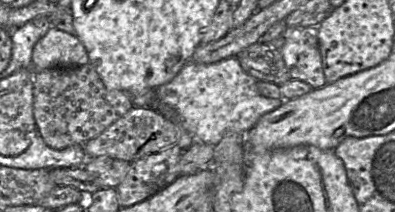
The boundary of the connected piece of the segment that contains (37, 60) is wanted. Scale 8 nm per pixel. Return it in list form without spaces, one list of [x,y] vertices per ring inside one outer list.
[[[51,27],[35,44],[32,52],[33,71],[49,68],[72,68],[90,63],[88,52],[73,34]]]

